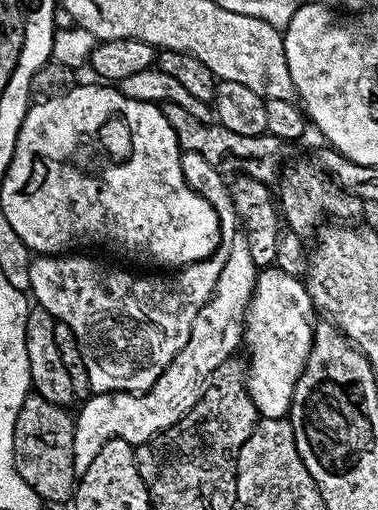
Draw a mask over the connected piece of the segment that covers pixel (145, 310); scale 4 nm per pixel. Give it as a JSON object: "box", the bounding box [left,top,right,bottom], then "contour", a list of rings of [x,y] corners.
{"box":[28,152,240,394],"contour":[[[191,152],[182,153],[182,173],[186,179],[186,185],[196,194],[209,200],[218,215],[222,242],[218,250],[208,258],[198,260],[195,264],[187,264],[173,274],[162,274],[166,276],[137,276],[136,273],[125,272],[122,268],[109,268],[108,265],[86,256],[90,254],[38,254],[31,259],[28,270],[29,295],[36,301],[37,307],[48,310],[48,314],[52,314],[57,323],[68,326],[72,330],[82,351],[84,366],[88,370],[91,393],[141,394],[154,385],[156,378],[160,378],[160,374],[174,361],[176,354],[180,354],[180,350],[188,342],[192,322],[199,308],[204,307],[208,298],[216,290],[216,282],[220,278],[220,270],[224,270],[224,262],[232,246],[232,238],[239,235],[240,221],[238,215],[234,213],[234,203],[230,197],[227,177],[218,172],[216,166],[208,166],[207,160],[200,158],[200,154]]]}

